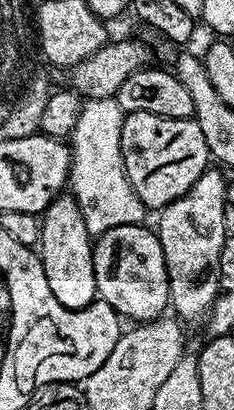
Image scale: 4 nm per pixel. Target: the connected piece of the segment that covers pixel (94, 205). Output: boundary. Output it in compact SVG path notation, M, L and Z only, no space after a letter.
M89 98L81 106L78 121L68 137L68 145L72 151L70 191L86 220L89 234L94 237L100 236L111 227L141 224L145 220L146 207L129 183L125 165L122 163L123 122L124 112L115 98Z

